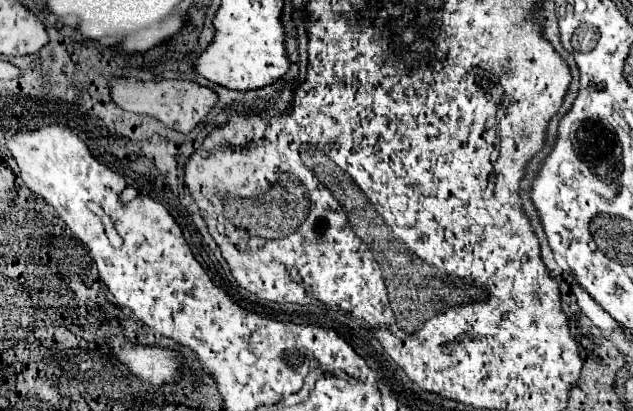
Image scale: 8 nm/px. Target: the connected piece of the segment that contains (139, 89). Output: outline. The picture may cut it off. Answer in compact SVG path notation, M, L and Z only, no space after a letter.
M118 78L118 80L110 80L112 86L112 100L128 110L128 112L138 112L138 114L150 114L154 118L158 118L162 124L166 124L168 128L188 134L192 132L210 112L210 108L214 108L218 104L218 94L214 90L210 90L208 86L200 86L196 82L190 80L150 80L150 82L140 82L134 78Z

